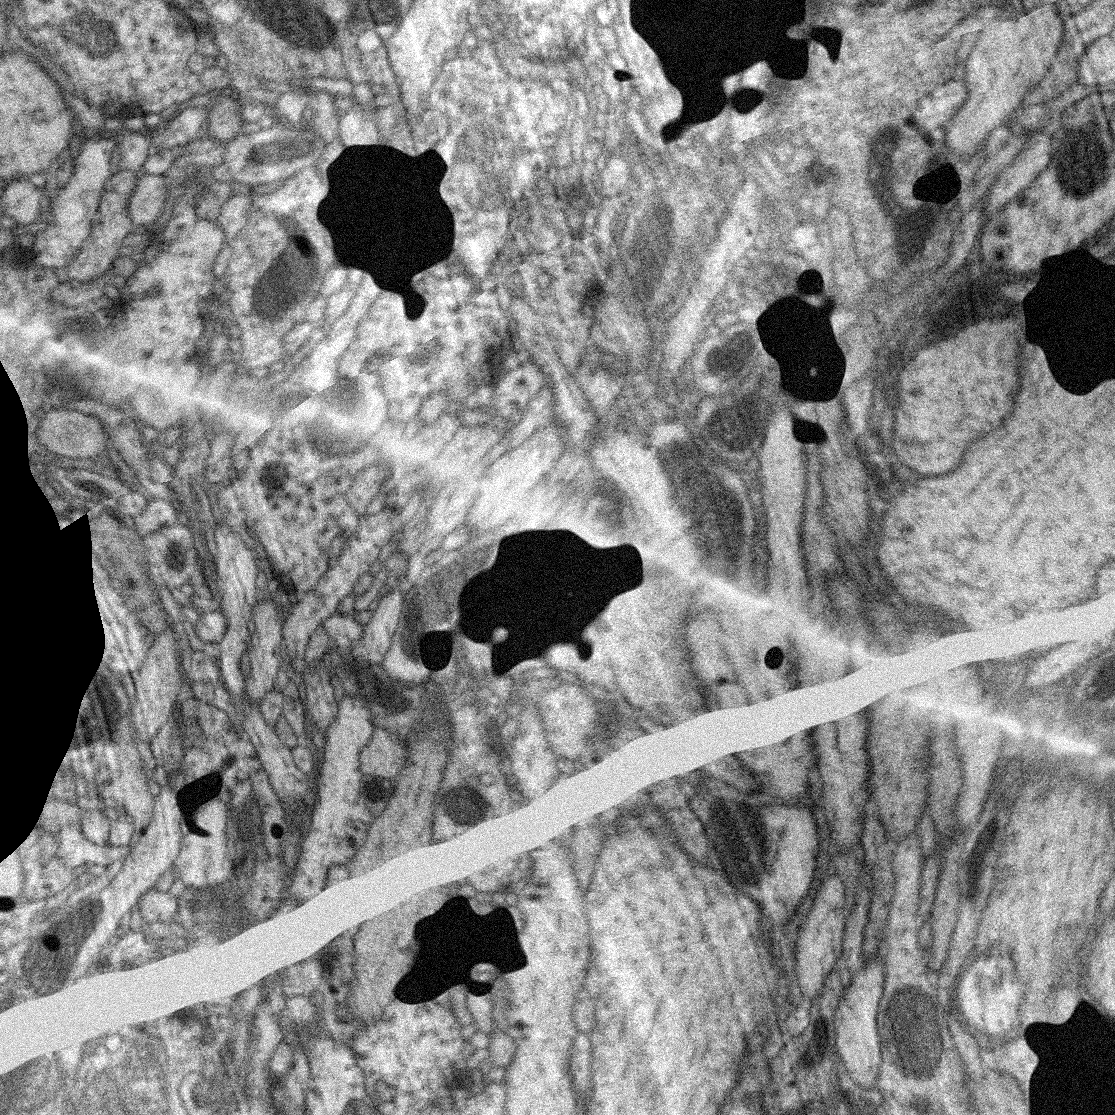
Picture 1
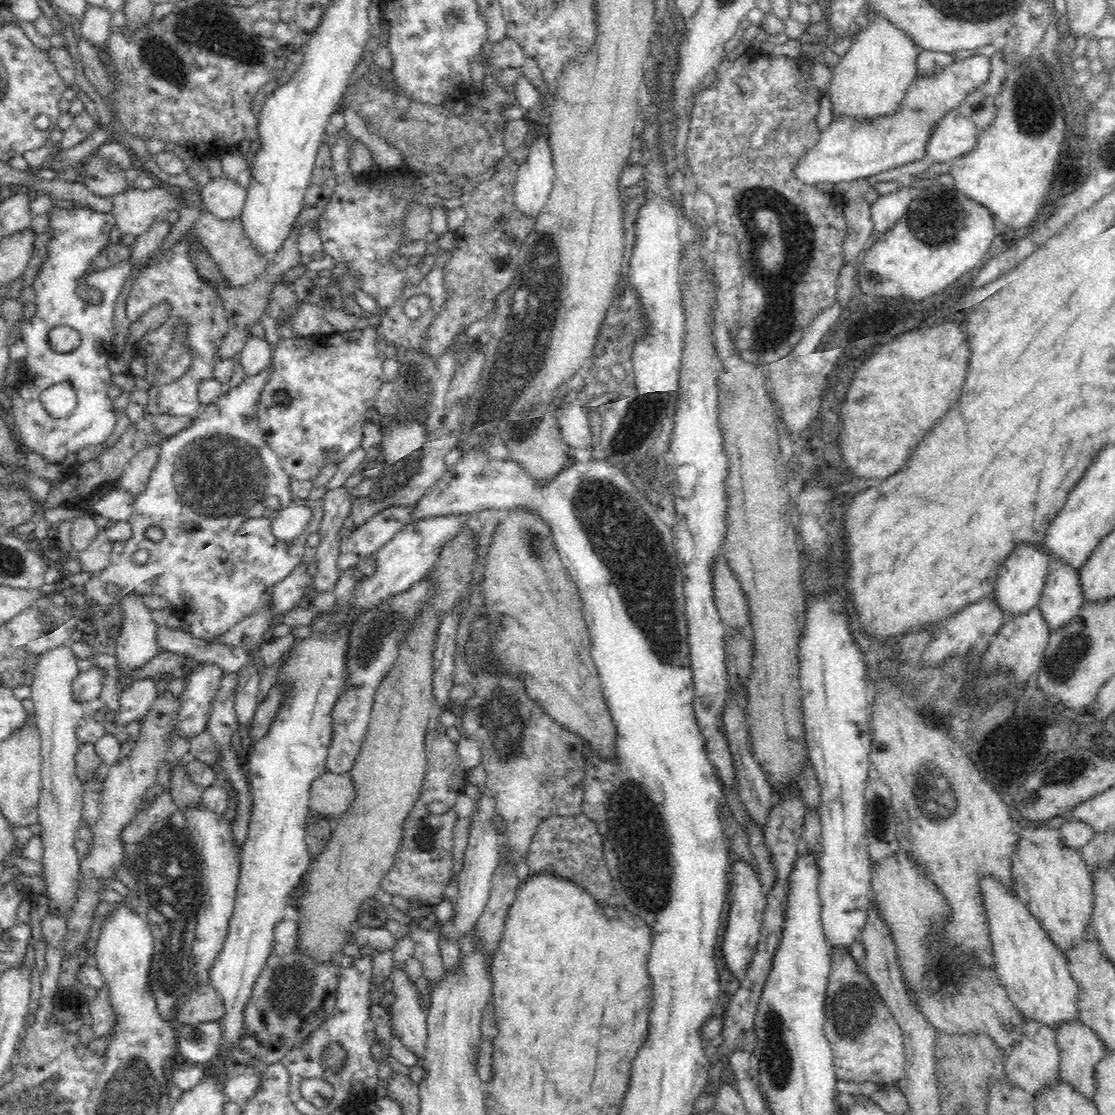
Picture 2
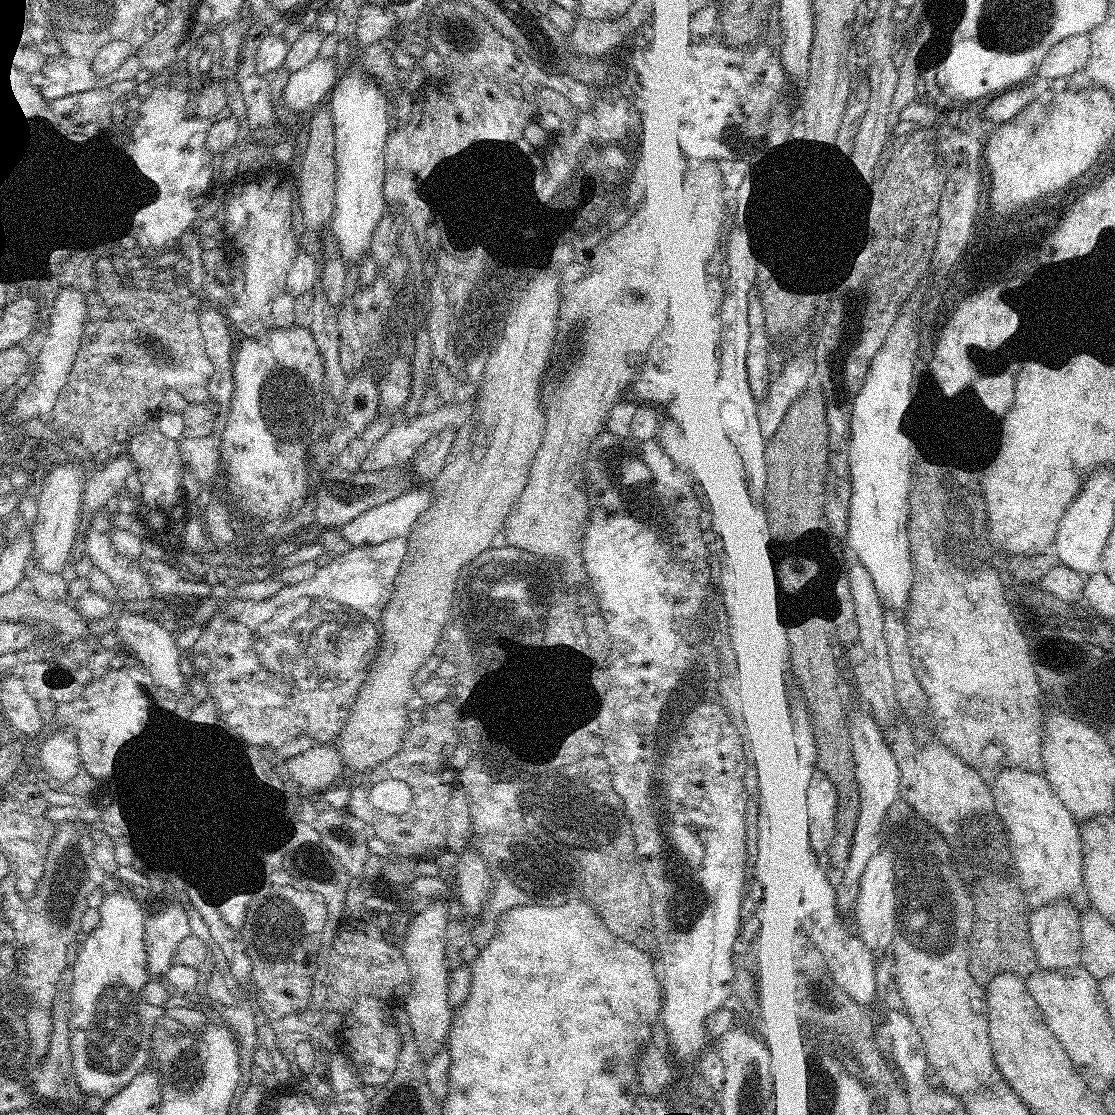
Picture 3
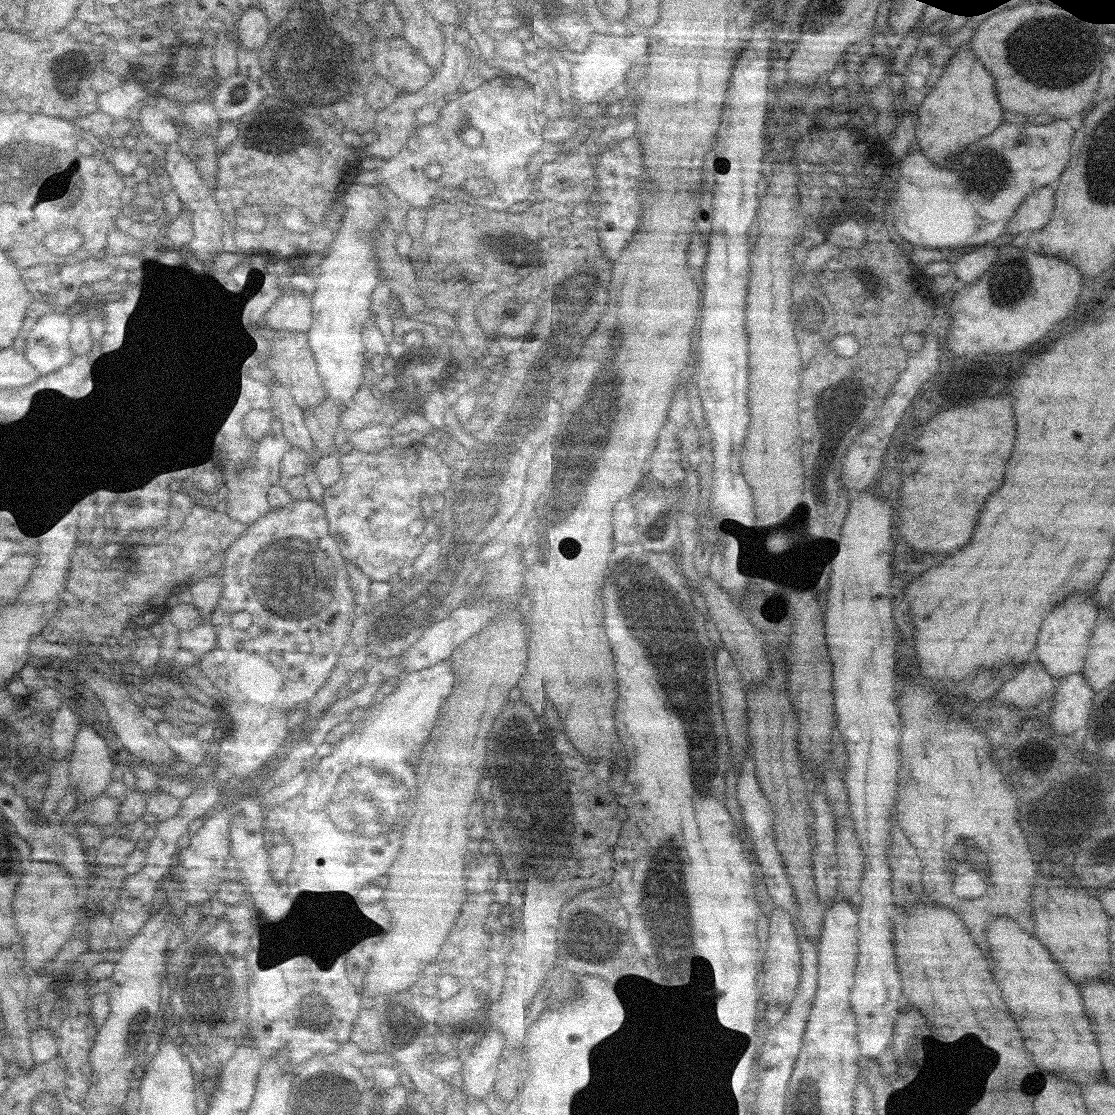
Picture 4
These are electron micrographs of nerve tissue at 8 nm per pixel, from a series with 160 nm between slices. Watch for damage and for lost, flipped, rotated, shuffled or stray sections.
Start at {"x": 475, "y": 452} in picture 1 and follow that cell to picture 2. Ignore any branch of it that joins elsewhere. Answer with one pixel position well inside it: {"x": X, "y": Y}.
{"x": 367, "y": 540}

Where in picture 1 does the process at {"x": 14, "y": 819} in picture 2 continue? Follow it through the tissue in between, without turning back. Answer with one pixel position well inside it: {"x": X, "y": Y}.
{"x": 156, "y": 689}

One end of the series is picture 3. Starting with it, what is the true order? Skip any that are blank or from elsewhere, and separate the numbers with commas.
3, 4, 2, 1

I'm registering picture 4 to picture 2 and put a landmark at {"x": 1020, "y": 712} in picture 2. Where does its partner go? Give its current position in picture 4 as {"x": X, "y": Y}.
{"x": 1055, "y": 794}

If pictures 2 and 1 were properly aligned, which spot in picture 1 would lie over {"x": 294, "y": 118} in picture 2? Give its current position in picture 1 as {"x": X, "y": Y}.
{"x": 410, "y": 61}

